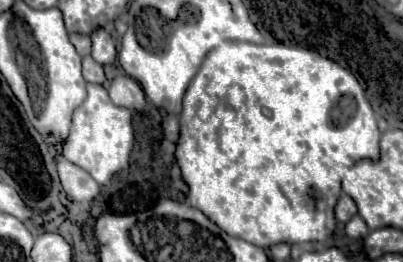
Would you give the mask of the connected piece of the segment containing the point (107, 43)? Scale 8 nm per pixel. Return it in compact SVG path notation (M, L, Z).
M102 28L92 34L92 58L102 66L116 62L116 44Z

